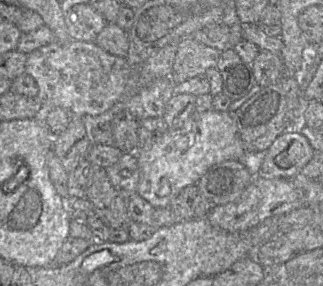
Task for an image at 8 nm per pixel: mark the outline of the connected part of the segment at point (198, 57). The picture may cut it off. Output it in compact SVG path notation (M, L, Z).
M183 39L178 46L171 78L175 84L190 78L205 74L209 68L216 68L221 52L216 48L206 46L193 39Z

